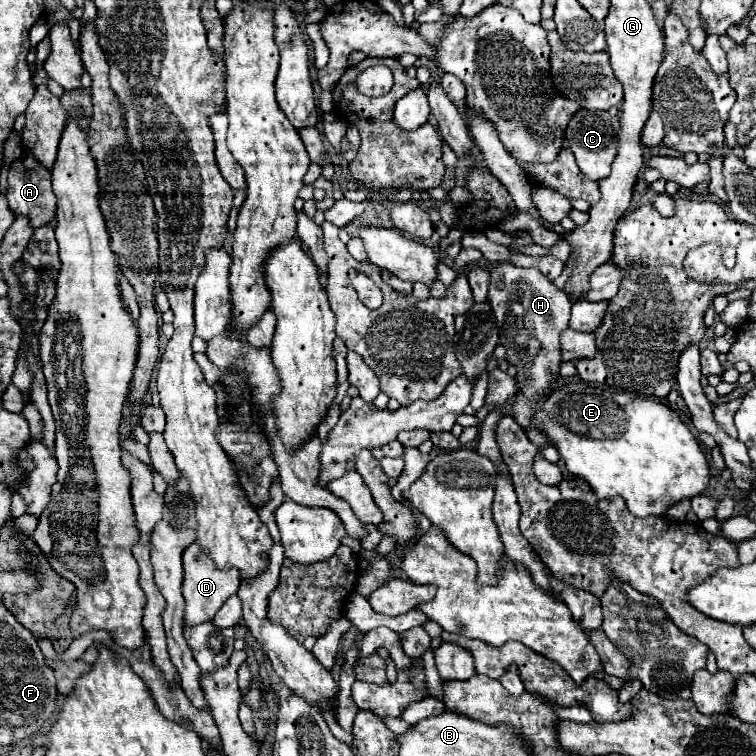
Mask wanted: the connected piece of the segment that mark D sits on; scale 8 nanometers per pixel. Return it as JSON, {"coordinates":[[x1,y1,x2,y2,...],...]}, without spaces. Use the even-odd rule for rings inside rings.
{"coordinates":[[191,543,185,551,183,551,183,569,185,569,185,577,183,577,183,597,185,597,185,625,195,625,195,623,203,623,215,617,217,609,223,605,223,601,227,597,231,597,237,587,239,587,239,569,219,569,215,565,215,561,211,561,209,555,205,555,205,551,199,547,199,543]]}

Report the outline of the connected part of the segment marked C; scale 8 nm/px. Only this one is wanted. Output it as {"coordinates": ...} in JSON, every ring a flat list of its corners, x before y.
{"coordinates":[[583,109,573,115,573,119,567,125,565,131,567,143,571,151,575,153,577,165,583,175,589,179,603,179,609,175,611,163,617,157,617,145,619,145,619,117,611,115,609,111,599,111,599,109]]}

